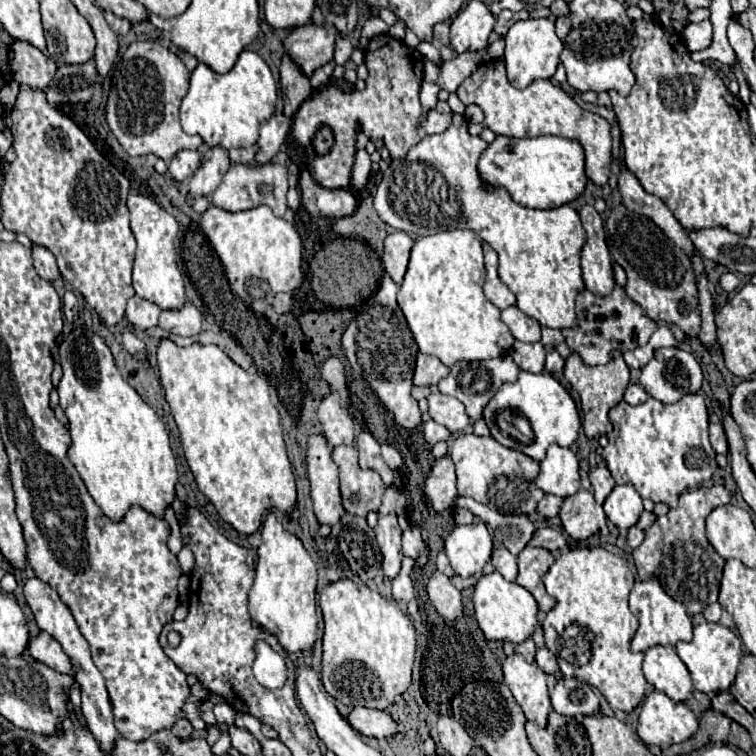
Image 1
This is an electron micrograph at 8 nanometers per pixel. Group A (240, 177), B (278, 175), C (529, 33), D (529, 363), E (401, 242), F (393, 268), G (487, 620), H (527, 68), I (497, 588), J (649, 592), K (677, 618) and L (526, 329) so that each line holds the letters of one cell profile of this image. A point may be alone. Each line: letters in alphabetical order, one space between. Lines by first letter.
A B
C H
D
E F
G I
J K
L

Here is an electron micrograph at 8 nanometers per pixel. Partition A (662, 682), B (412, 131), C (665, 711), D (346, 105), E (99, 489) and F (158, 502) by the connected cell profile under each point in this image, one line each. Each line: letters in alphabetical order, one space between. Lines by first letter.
A
B D
C
E F

